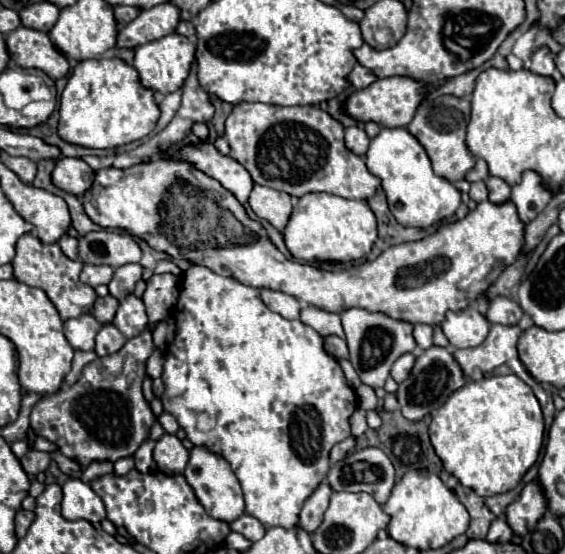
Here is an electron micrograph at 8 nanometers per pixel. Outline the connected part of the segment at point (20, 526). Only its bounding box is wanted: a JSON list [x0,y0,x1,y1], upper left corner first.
[16,510,34,538]

